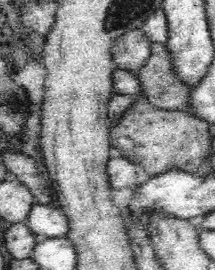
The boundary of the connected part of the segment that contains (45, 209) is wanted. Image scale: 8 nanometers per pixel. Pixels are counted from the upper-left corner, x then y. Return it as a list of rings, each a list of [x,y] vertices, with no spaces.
[[[34,203],[30,208],[26,225],[39,238],[66,237],[70,232],[68,219],[60,212],[58,207],[52,205]]]

